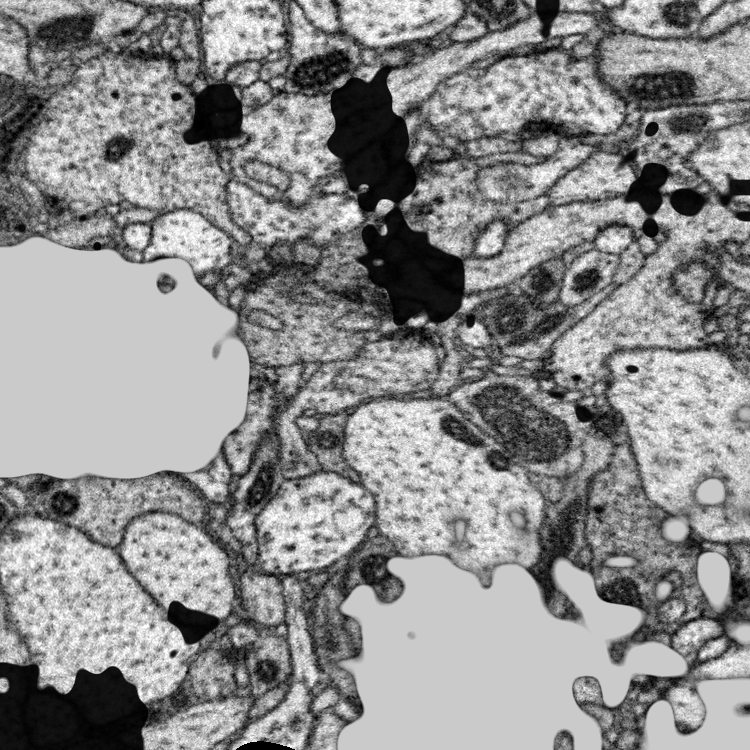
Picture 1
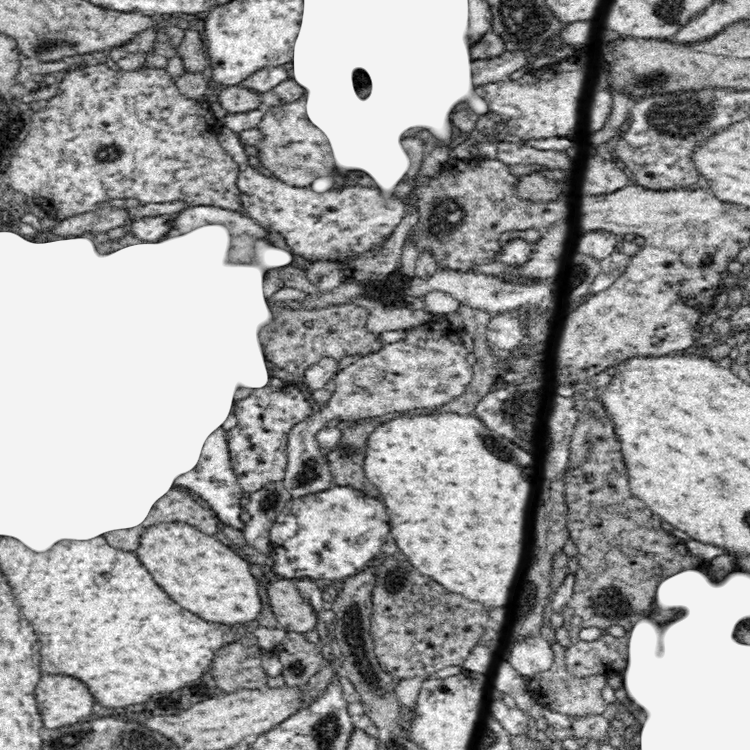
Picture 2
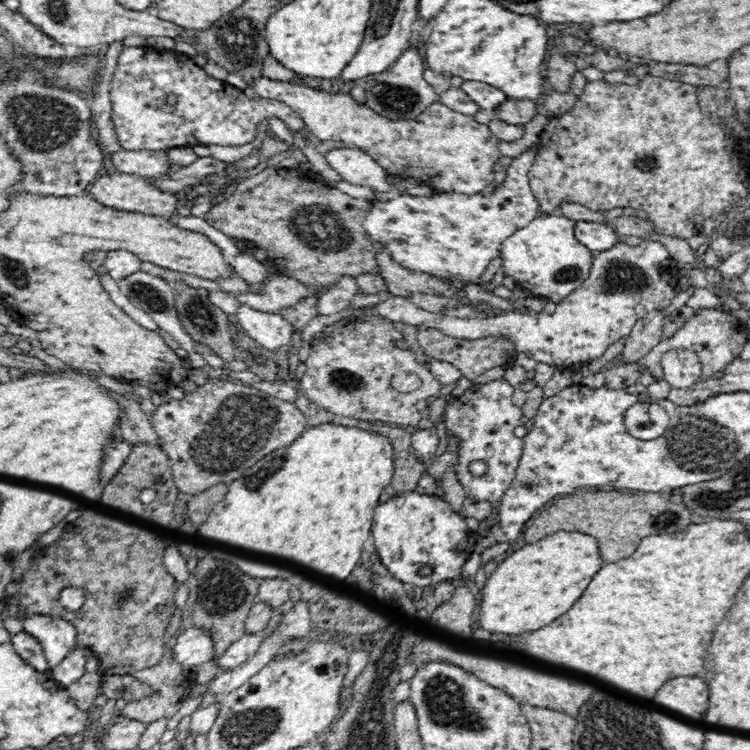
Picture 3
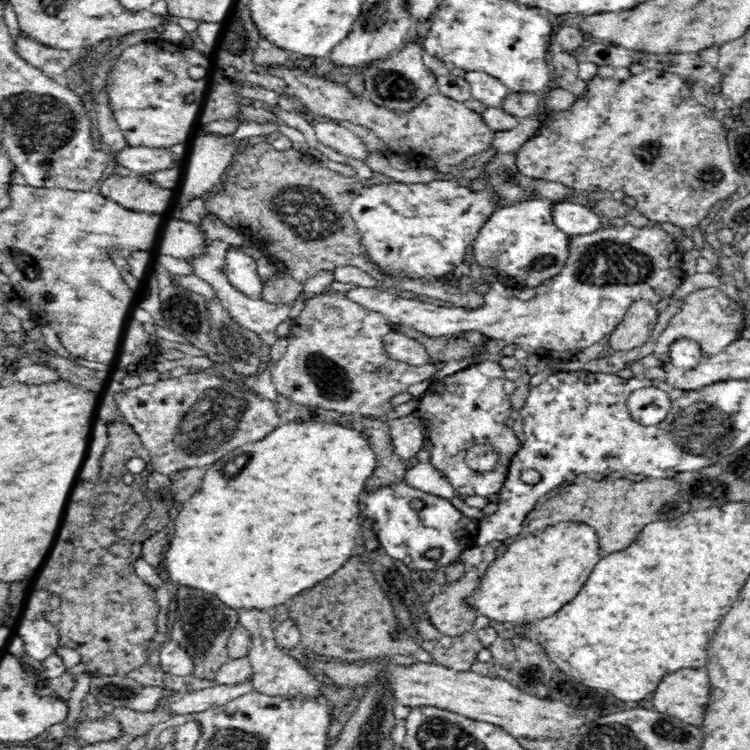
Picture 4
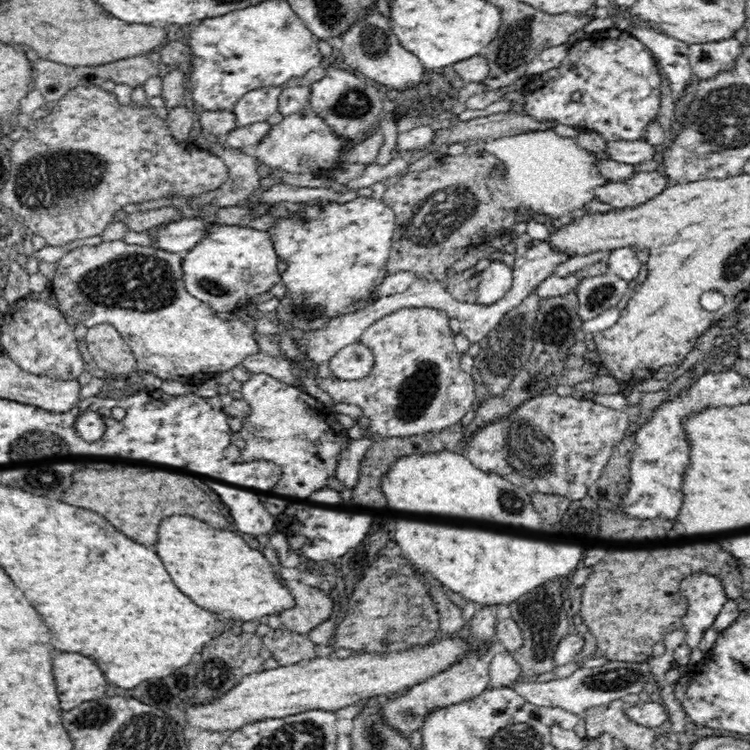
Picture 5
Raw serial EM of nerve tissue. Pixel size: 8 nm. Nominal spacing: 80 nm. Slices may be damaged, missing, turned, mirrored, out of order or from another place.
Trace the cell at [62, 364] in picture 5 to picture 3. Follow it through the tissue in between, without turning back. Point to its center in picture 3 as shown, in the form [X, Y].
[717, 339]

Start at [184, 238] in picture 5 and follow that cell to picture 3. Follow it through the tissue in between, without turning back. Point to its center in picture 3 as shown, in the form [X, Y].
[594, 237]

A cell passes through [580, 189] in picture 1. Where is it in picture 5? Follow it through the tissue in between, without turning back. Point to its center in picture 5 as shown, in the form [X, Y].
[642, 187]

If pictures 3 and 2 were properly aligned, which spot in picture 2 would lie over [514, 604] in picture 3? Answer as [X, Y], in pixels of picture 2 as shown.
[233, 596]

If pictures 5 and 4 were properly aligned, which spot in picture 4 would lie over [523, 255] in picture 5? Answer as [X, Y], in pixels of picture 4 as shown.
[213, 255]

